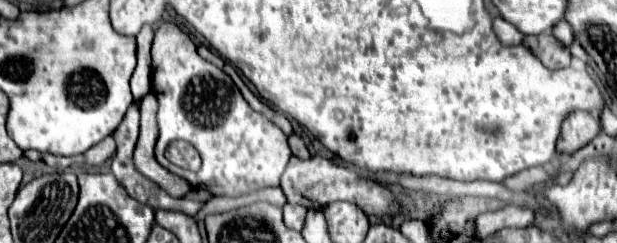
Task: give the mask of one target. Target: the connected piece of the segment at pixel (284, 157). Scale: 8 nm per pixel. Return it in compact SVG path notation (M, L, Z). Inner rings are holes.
M162 23L154 35L154 43L152 43L152 95L158 101L160 135L158 135L158 143L156 143L156 159L162 167L166 167L168 171L176 173L178 177L184 177L186 181L190 181L190 185L194 189L200 187L200 189L210 191L212 195L236 197L236 195L244 195L244 193L250 193L250 191L256 191L262 187L280 185L280 177L284 173L284 167L288 165L288 159L292 157L286 135L272 121L264 119L264 115L252 111L248 107L248 103L244 103L244 97L234 87L232 79L222 69L218 69L216 65L204 61L198 55L192 39L172 23ZM174 139L188 141L196 147L196 151L202 157L202 167L198 173L186 173L180 167L172 165L164 157L166 145Z

